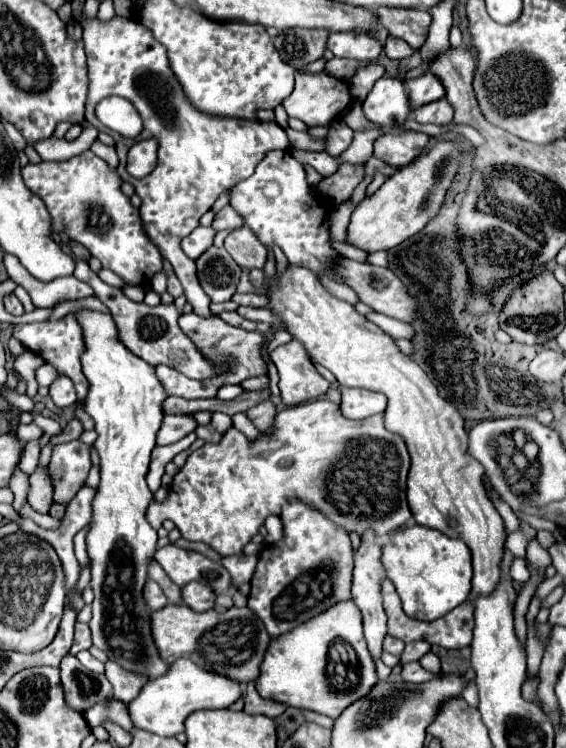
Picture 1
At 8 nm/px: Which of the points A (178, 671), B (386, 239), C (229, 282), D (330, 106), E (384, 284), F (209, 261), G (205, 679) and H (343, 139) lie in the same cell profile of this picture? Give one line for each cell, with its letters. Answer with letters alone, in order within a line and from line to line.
A G
B
C F
D
E
H

